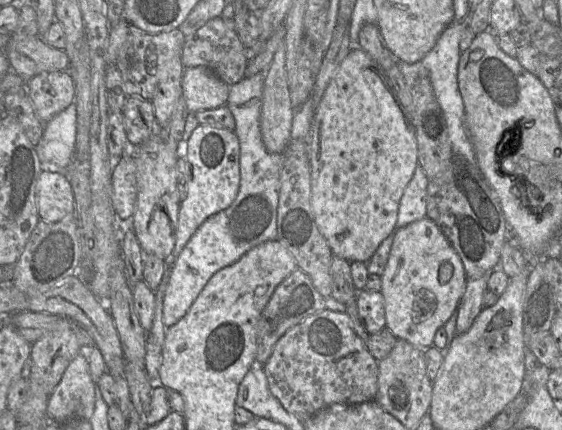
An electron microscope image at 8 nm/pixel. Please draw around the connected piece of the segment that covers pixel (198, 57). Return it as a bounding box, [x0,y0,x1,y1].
[181,17,248,86]

